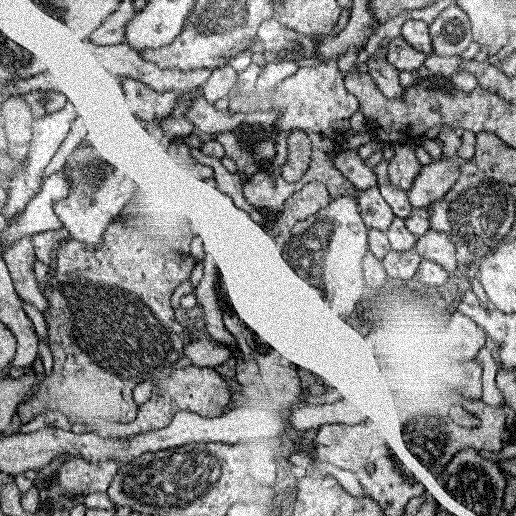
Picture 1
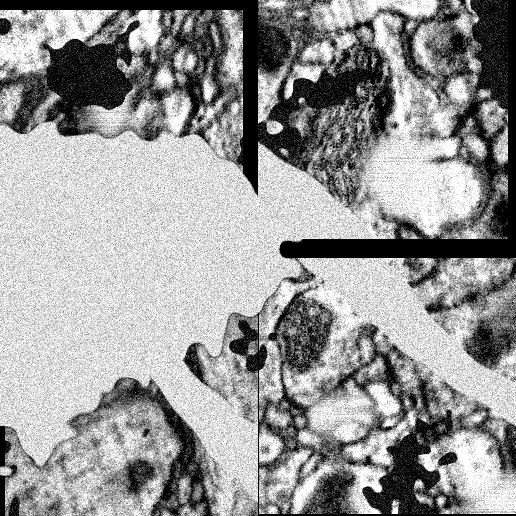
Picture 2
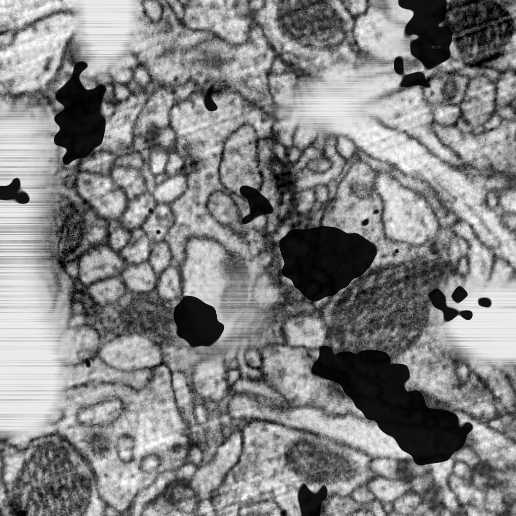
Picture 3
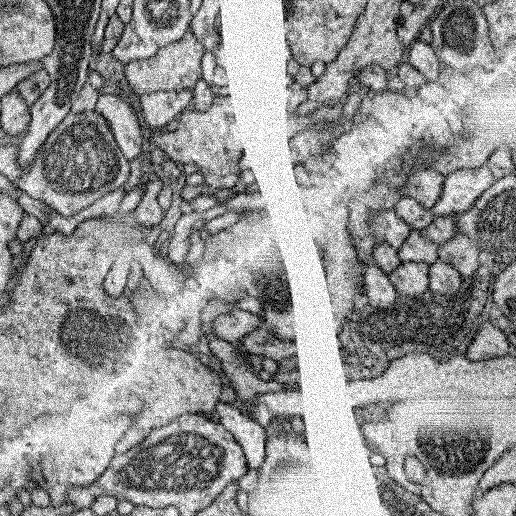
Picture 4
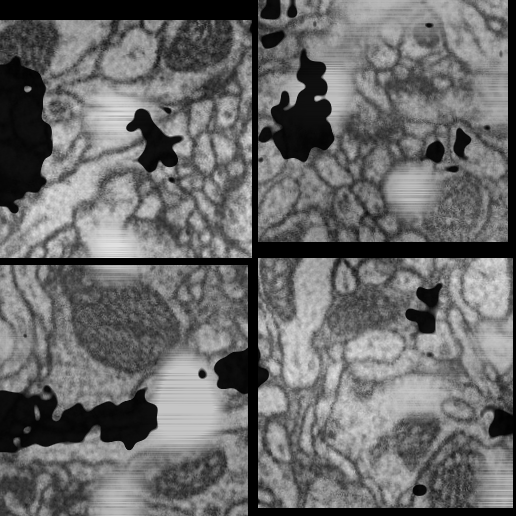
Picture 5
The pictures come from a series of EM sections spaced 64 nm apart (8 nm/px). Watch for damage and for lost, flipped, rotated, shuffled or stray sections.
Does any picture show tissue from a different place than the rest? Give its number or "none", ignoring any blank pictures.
2

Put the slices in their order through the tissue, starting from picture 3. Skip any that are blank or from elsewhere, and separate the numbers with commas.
3, 5, 1, 4

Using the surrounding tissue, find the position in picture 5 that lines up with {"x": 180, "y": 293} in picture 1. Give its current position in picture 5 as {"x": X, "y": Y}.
{"x": 191, "y": 281}

